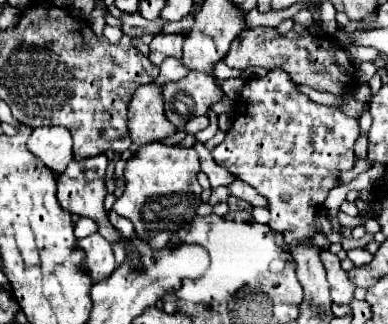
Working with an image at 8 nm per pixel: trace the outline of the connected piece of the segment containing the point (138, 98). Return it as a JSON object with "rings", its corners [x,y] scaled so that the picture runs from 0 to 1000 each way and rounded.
{"rings":[[[387,253],[345,284],[330,333],[330,395],[351,451],[376,444],[376,432],[423,432],[459,407],[428,364],[418,265]]]}

